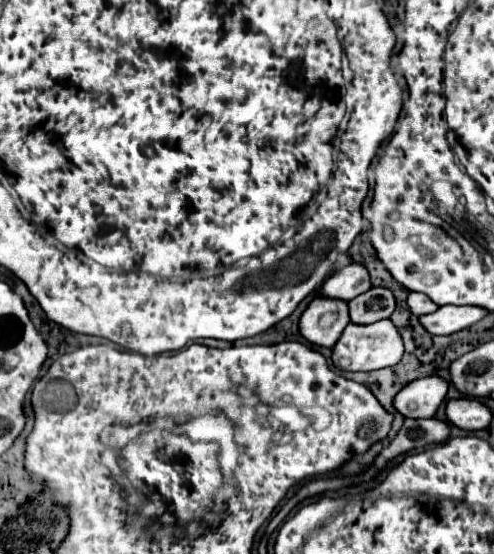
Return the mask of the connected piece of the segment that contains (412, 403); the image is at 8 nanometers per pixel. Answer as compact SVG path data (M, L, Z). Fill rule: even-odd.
M437 375L415 379L393 397L393 407L403 417L429 419L443 403L447 389L449 383Z

